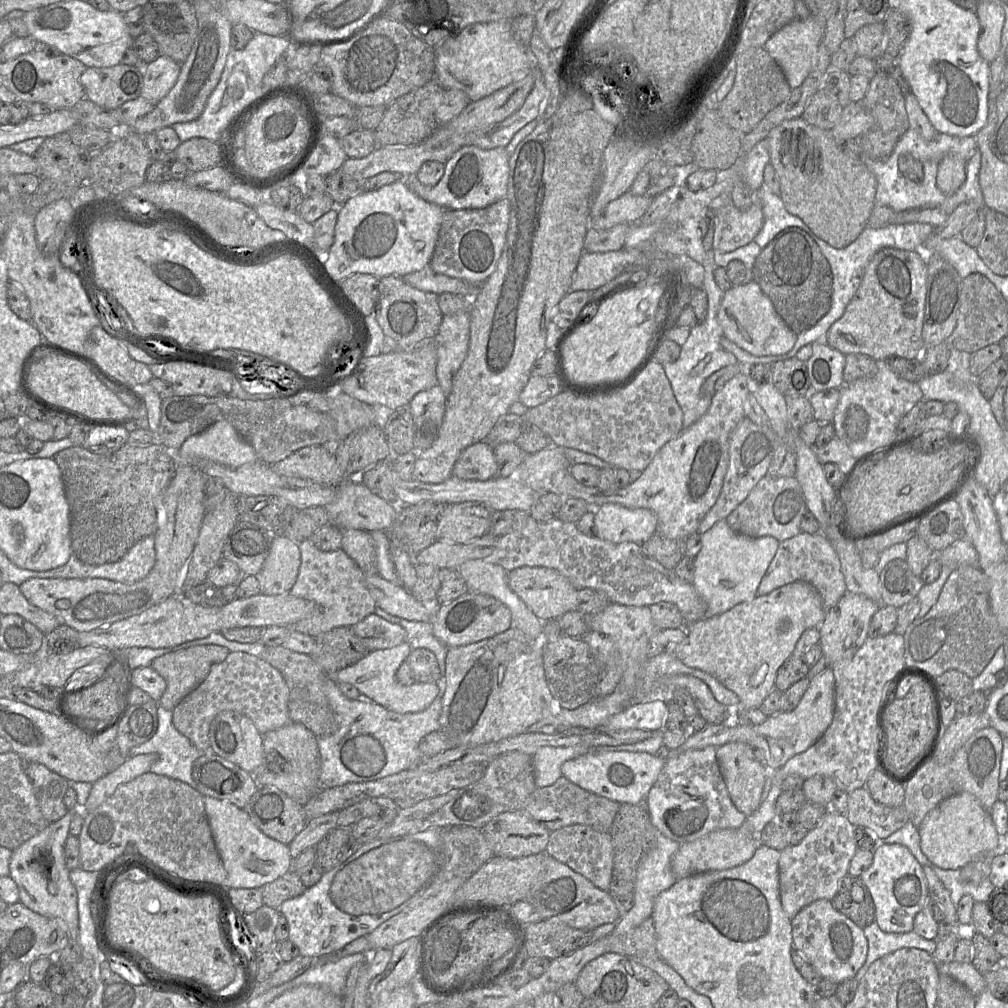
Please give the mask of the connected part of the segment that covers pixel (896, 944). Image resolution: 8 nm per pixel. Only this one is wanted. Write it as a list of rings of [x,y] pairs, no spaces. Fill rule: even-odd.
[[[876,922],[863,929],[868,943],[868,954],[865,964],[861,967],[854,979],[858,982],[865,975],[869,966],[877,959],[901,948],[918,948],[933,954],[936,941],[921,937],[913,930],[906,933],[890,933],[880,929]]]

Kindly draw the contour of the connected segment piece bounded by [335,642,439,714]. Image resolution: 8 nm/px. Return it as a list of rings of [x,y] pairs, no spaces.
[[[403,642],[398,646],[371,651],[357,663],[341,669],[336,675],[337,683],[349,683],[355,686],[364,699],[377,703],[400,714],[417,713],[428,708],[436,699],[439,688],[436,682],[417,683],[404,686],[396,679],[396,673],[411,654],[413,648]]]

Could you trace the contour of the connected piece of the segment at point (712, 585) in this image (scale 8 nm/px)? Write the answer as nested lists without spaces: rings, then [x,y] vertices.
[[[725,519],[701,534],[702,546],[694,558],[693,586],[707,605],[705,617],[722,614],[737,604],[753,600],[779,545],[771,536],[753,538],[734,532]]]

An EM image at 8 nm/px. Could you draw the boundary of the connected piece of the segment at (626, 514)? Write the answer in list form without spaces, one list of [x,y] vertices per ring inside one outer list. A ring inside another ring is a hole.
[[[605,503],[591,508],[595,515],[598,537],[611,543],[642,544],[657,529],[657,517],[646,508],[627,508],[617,503]]]

